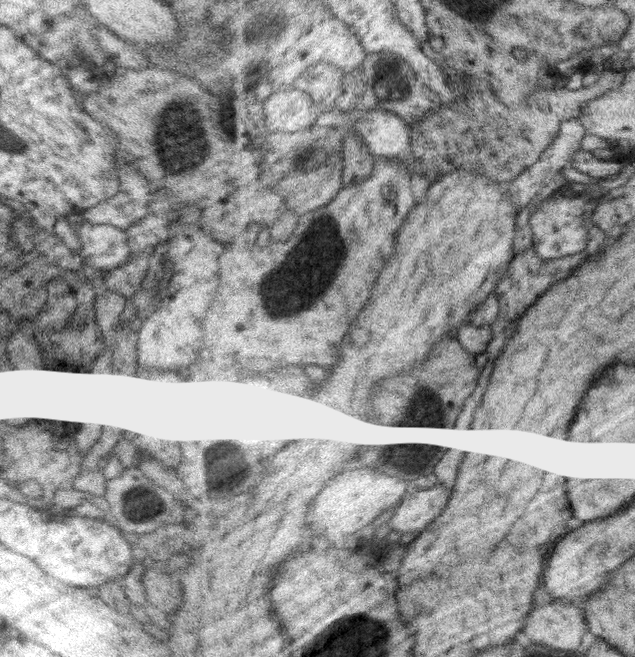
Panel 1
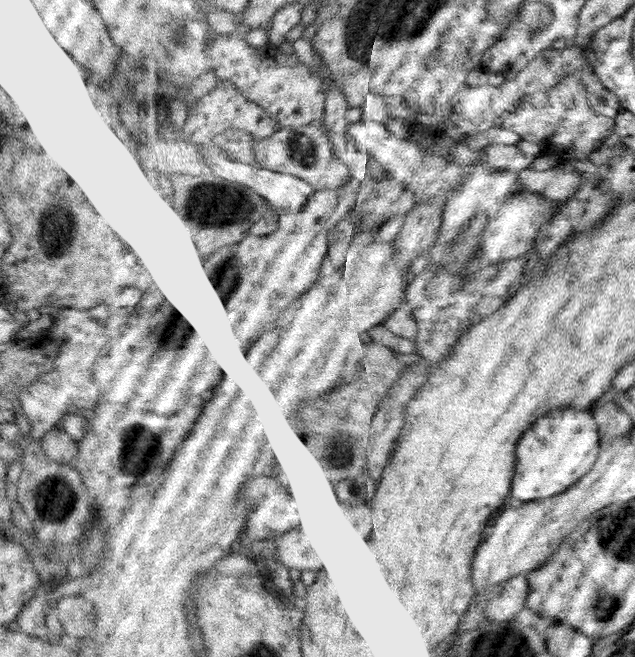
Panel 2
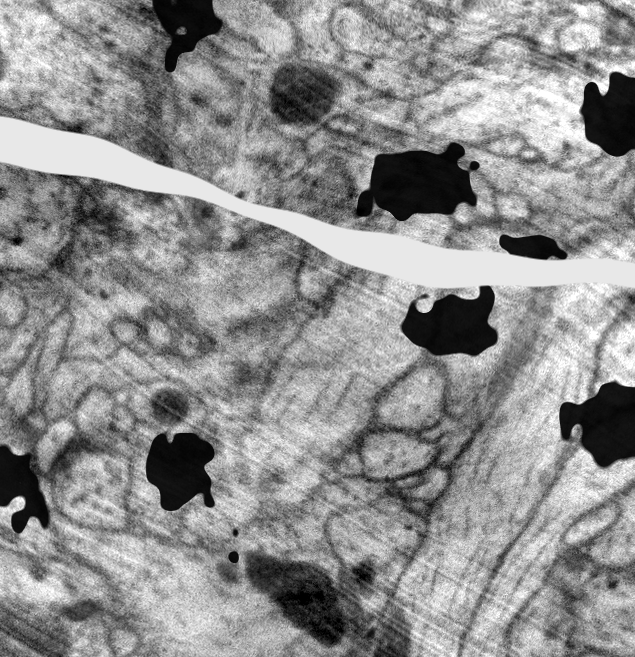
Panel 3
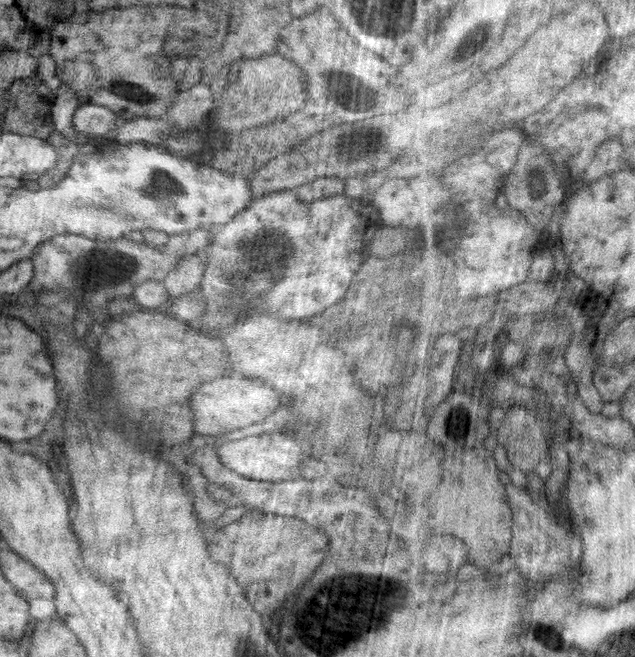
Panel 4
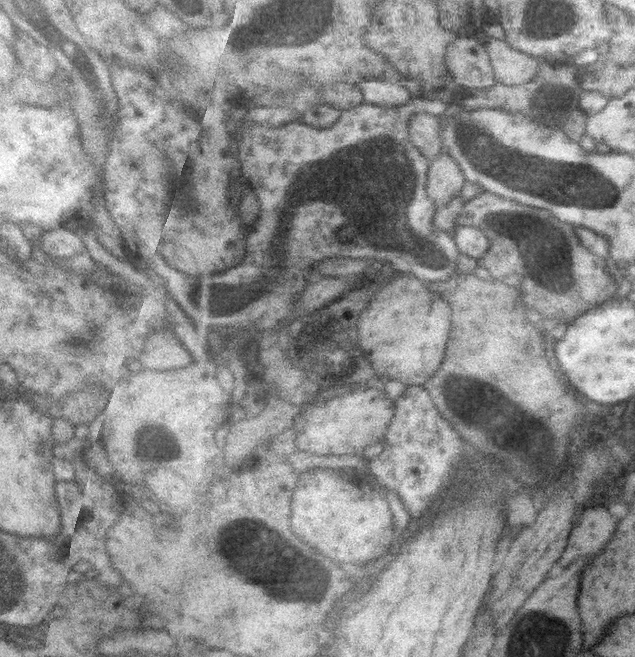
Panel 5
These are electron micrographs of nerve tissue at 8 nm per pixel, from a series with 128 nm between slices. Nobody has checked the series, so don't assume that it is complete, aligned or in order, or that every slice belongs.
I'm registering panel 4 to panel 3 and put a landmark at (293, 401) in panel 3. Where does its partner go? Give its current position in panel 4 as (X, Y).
(358, 407)

